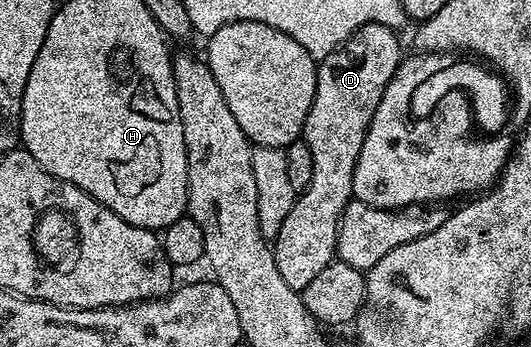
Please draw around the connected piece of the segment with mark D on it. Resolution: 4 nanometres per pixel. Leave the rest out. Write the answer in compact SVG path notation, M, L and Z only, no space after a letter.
M367 23L337 51L319 60L314 101L310 113L306 113L302 136L314 160L314 174L307 189L299 192L290 213L286 213L272 247L282 281L298 293L303 293L306 285L336 259L336 231L346 205L354 198L354 165L358 163L358 153L362 153L362 141L366 141L374 109L378 109L386 85L402 62L396 35L399 34L386 25Z

